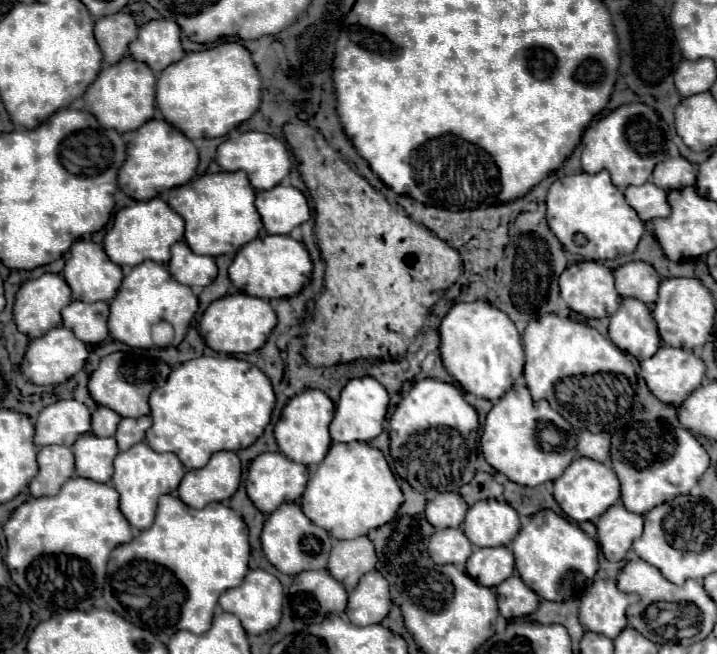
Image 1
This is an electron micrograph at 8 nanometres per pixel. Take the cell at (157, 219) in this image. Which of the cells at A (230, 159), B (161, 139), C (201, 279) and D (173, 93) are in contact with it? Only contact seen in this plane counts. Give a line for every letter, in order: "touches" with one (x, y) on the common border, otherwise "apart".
A: apart
B: touches (146, 200)
C: touches (171, 246)
D: apart

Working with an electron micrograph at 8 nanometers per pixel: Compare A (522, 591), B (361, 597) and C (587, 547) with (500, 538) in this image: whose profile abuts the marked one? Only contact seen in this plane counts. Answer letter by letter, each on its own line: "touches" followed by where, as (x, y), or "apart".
A: apart
B: apart
C: touches (516, 535)

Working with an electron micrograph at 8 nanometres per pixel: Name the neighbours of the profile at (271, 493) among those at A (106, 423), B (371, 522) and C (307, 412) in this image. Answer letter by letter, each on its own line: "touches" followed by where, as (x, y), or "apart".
A: apart
B: touches (305, 486)
C: touches (294, 461)

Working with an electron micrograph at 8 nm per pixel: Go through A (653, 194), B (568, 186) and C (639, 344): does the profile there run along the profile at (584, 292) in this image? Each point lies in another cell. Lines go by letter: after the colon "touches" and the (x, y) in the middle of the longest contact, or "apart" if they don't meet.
A: apart
B: touches (593, 259)
C: touches (617, 308)

